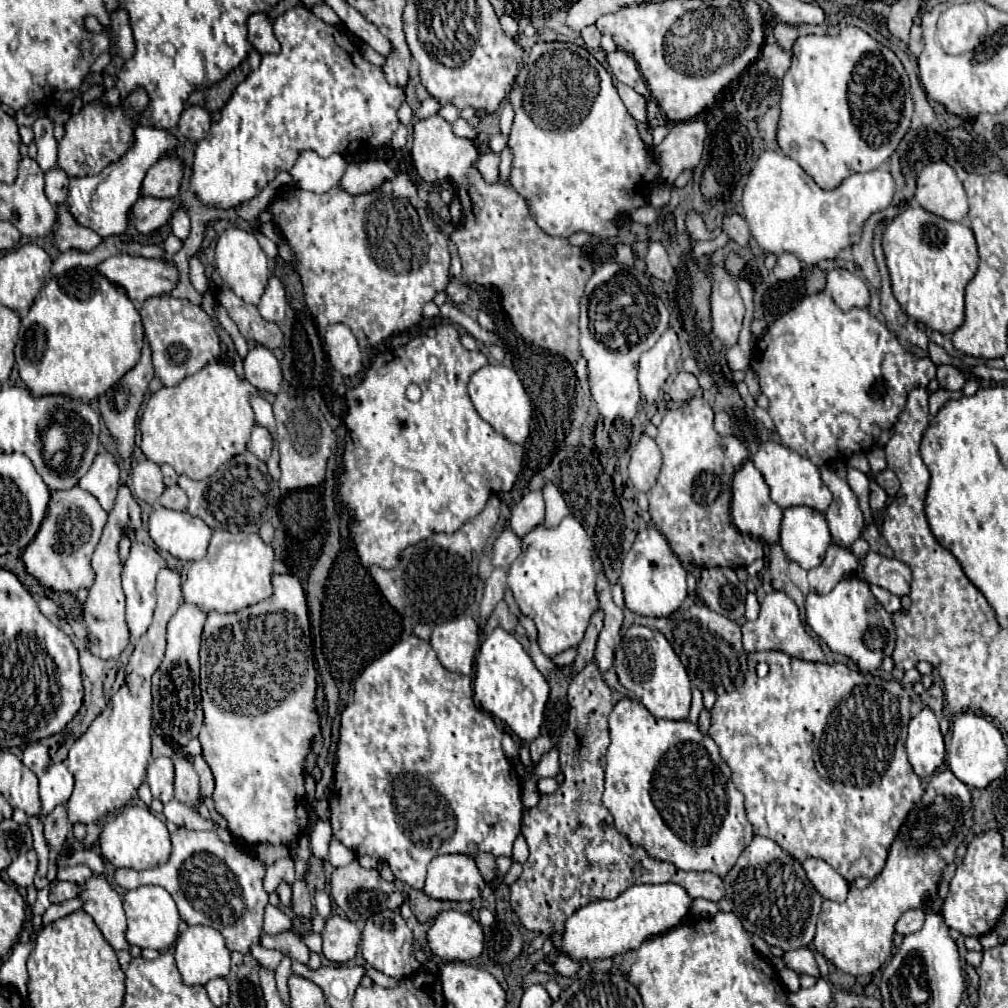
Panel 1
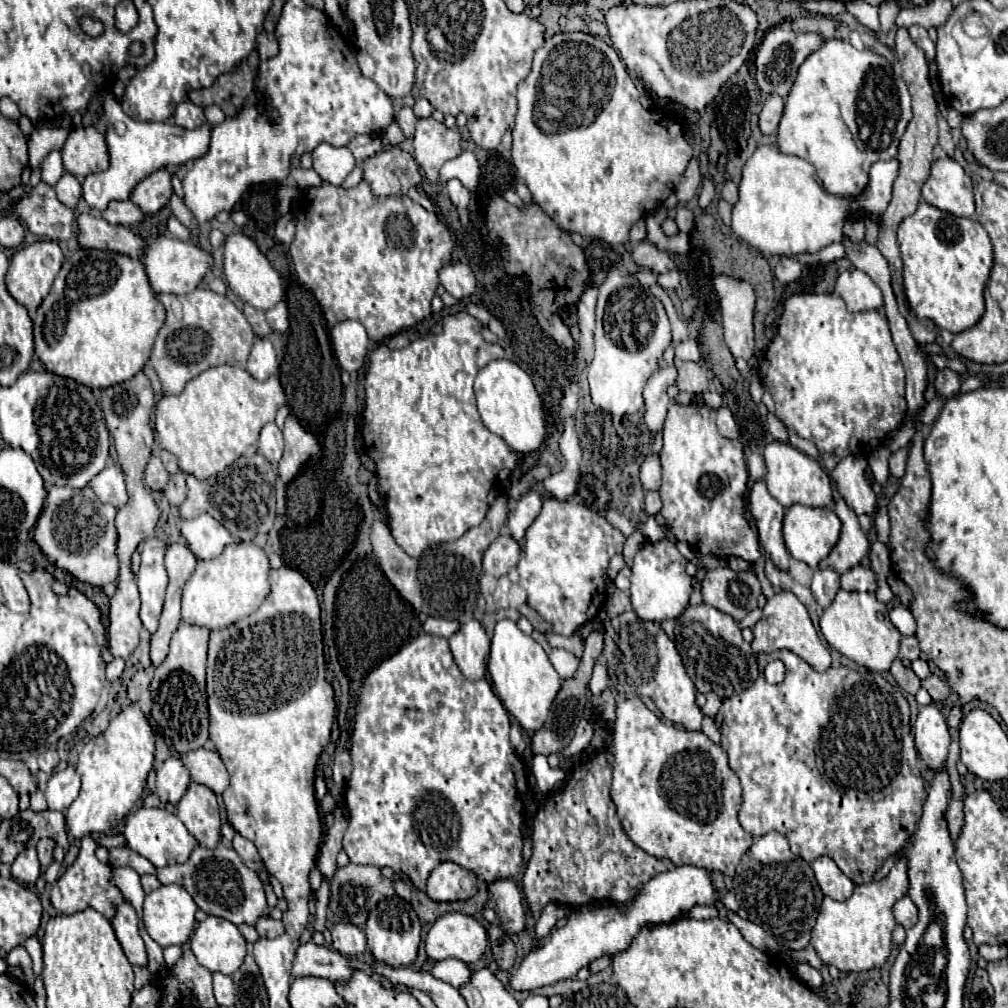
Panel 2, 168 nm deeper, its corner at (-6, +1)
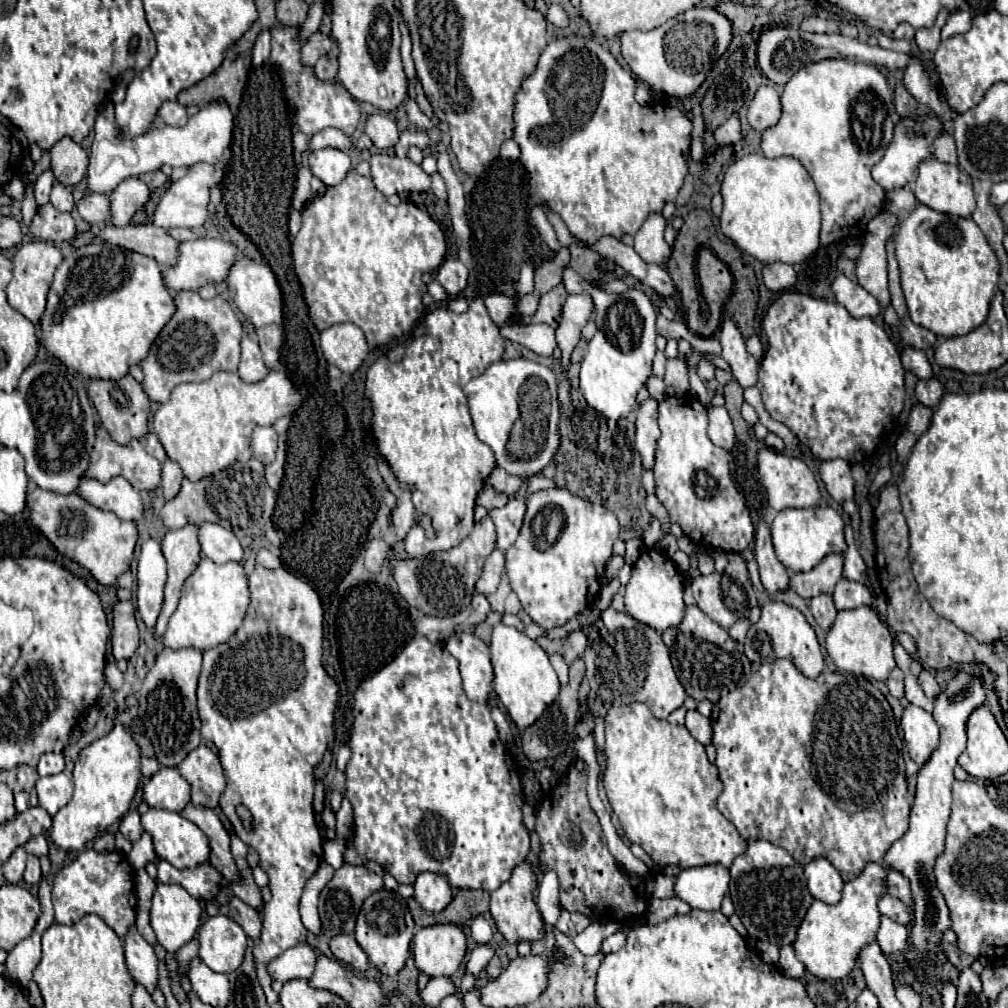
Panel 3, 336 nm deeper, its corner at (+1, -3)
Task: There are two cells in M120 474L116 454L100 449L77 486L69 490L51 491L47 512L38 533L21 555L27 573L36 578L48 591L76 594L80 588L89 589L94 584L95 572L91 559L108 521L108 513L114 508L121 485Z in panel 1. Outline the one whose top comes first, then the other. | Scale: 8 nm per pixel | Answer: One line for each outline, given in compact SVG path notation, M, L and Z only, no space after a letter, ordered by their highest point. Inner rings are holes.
M100 449L88 472L78 481L77 486L90 492L98 499L102 509L110 513L114 508L117 493L121 485L120 468L116 462L116 454Z
M80 486L51 491L38 533L22 551L21 559L27 573L50 592L76 594L80 588L91 588L95 582L91 559L107 521L108 513L102 509L98 499Z

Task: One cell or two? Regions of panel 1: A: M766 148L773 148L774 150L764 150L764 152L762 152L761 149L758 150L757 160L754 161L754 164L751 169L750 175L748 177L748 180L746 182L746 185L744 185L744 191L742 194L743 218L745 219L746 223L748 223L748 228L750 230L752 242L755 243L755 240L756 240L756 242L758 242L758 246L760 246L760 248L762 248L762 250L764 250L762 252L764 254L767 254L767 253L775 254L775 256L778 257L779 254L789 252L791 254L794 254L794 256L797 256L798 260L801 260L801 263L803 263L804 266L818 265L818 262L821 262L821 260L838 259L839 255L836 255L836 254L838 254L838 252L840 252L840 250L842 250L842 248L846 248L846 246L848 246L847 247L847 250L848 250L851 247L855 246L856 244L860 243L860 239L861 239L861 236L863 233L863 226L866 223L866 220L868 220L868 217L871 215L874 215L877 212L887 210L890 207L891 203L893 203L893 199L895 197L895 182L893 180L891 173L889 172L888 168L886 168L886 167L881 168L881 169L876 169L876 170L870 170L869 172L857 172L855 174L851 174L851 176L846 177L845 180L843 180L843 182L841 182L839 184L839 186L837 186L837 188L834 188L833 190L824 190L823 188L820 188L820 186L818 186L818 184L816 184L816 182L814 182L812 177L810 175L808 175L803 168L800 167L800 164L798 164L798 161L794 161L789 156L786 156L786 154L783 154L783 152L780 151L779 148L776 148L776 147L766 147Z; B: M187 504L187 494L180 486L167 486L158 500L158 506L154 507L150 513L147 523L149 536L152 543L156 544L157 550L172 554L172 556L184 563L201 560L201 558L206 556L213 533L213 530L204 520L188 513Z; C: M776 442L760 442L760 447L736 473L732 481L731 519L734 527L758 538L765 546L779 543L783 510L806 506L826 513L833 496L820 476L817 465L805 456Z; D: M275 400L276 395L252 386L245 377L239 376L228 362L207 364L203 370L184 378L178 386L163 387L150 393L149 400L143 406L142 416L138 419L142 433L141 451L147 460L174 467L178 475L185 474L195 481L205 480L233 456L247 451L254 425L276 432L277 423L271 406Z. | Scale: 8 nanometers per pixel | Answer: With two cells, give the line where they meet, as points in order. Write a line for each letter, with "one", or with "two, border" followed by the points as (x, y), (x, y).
A: one
B: two, border (158, 506), (172, 509), (186, 511)
C: two, border (751, 459), (768, 488), (769, 498), (782, 511)
D: two, border (270, 404), (257, 394), (250, 401), (256, 424)

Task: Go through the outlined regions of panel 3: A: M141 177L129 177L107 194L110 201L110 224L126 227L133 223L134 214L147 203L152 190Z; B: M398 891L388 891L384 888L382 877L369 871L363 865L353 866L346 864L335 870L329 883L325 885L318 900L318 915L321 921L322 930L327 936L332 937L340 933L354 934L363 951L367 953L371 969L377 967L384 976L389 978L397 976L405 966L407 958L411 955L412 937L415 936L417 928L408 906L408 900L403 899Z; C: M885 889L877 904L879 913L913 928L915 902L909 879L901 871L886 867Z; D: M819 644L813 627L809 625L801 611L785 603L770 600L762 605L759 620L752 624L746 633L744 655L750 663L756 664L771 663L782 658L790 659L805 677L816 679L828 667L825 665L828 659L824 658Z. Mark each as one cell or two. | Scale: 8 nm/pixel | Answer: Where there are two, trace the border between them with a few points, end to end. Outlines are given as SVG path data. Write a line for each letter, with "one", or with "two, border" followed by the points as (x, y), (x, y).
A: one
B: two, border (384, 888), (375, 890), (362, 903), (356, 914), (354, 933)
C: two, border (886, 894), (888, 893), (898, 898), (908, 908), (909, 924)
D: one

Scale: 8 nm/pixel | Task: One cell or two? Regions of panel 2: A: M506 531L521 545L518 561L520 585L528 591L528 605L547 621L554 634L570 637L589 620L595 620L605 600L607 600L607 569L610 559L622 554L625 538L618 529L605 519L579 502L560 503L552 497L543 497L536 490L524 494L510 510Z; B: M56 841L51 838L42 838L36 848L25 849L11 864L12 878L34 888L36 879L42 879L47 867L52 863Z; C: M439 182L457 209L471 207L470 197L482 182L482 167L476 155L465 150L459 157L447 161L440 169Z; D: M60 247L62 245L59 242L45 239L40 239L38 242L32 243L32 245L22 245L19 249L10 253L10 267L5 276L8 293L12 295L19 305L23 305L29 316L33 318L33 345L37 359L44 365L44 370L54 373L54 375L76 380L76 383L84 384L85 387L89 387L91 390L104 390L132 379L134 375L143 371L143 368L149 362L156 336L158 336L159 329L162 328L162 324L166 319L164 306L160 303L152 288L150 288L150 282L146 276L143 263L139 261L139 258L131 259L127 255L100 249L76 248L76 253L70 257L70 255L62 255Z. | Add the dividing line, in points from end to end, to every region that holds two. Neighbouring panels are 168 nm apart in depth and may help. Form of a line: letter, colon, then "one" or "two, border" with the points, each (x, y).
A: two, border (544, 497), (539, 513), (527, 527), (519, 542)
B: two, border (36, 848), (36, 857), (39, 860), (40, 872), (42, 874)
C: two, border (443, 185), (450, 178), (456, 178), (473, 193)
D: two, border (66, 255), (48, 294), (38, 305), (32, 317)

